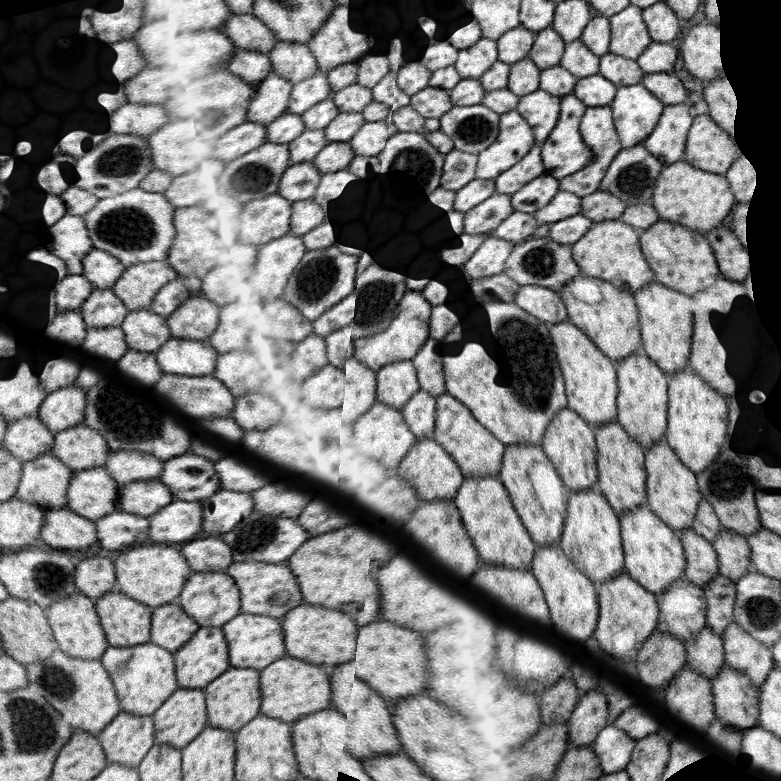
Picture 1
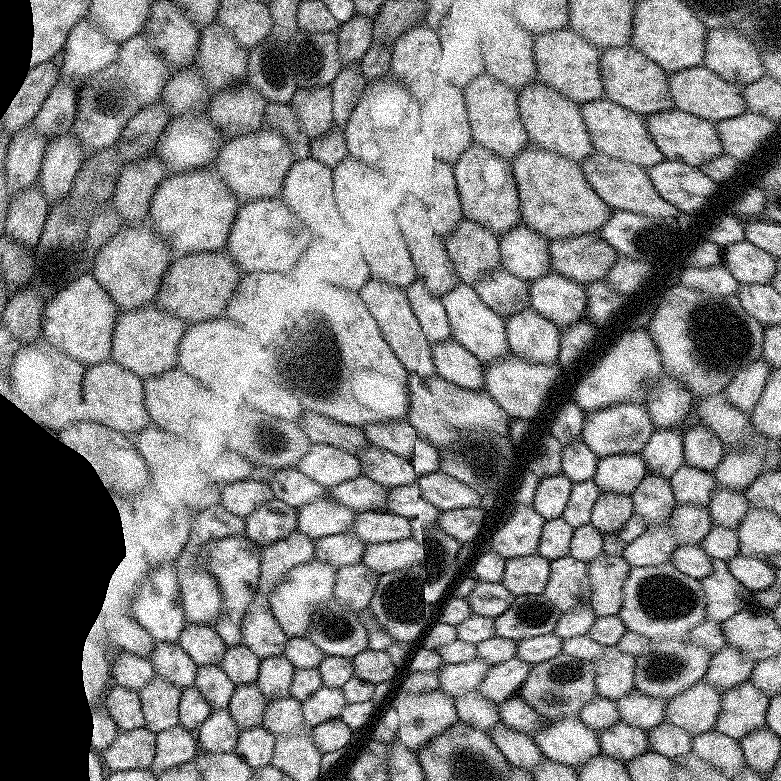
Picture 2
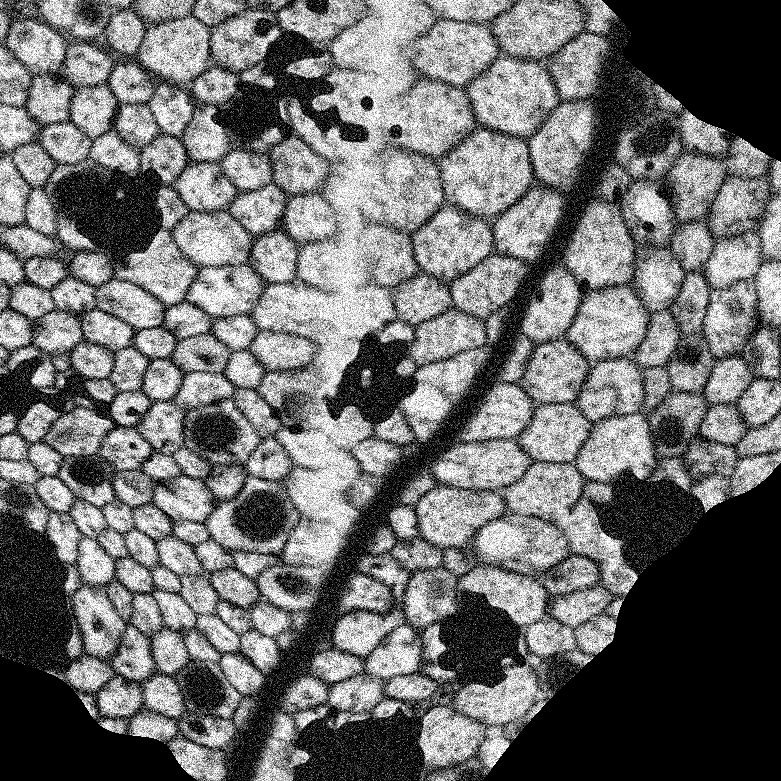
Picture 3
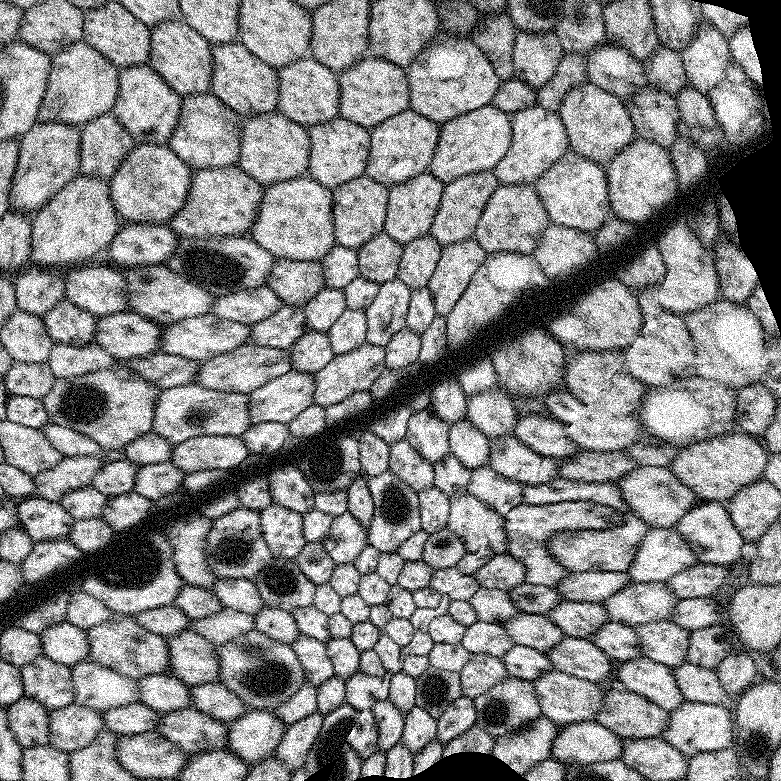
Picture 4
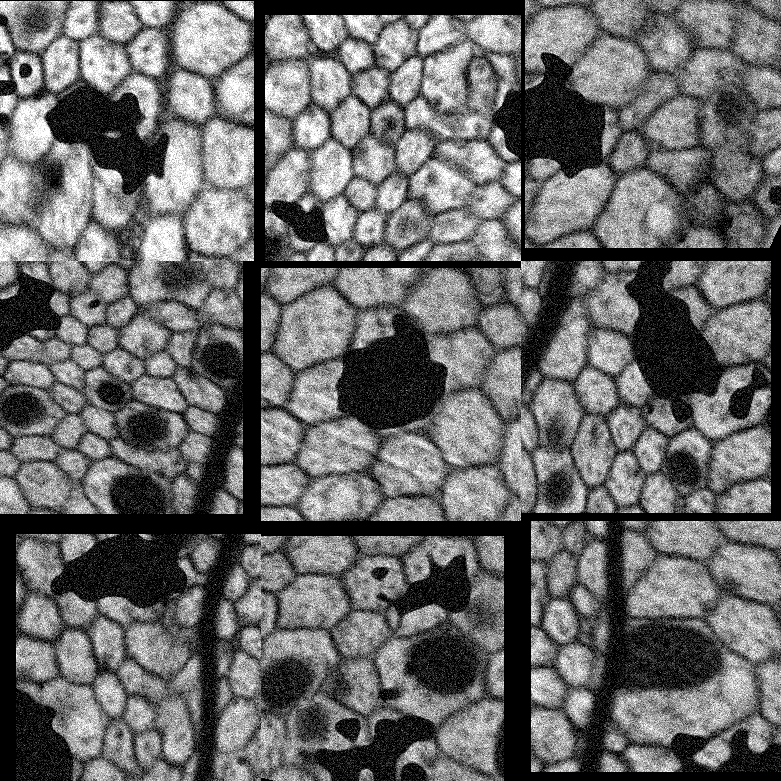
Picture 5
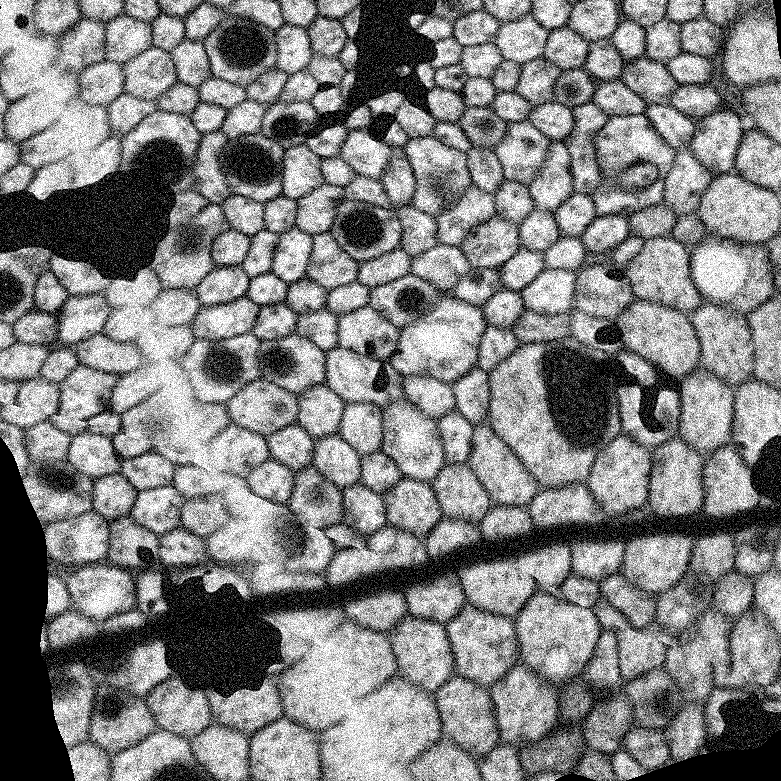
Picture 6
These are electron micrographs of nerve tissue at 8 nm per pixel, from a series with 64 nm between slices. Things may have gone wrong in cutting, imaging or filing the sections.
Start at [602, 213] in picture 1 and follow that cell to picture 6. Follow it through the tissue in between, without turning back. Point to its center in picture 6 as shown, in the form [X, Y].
[659, 218]

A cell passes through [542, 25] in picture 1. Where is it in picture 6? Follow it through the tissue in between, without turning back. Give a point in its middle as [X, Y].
[551, 9]

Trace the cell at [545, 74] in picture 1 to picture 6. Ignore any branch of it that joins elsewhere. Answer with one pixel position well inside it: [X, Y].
[573, 88]

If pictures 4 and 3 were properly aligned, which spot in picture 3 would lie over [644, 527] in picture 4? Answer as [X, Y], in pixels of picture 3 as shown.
[401, 625]

